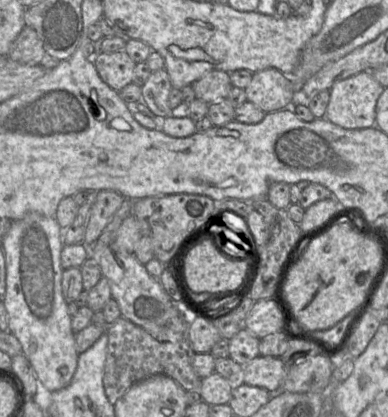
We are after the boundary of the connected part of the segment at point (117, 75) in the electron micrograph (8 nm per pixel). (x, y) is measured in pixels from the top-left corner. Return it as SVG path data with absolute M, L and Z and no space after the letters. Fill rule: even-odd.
M124 50L99 52L95 56L94 65L102 81L116 92L132 83L136 63Z

